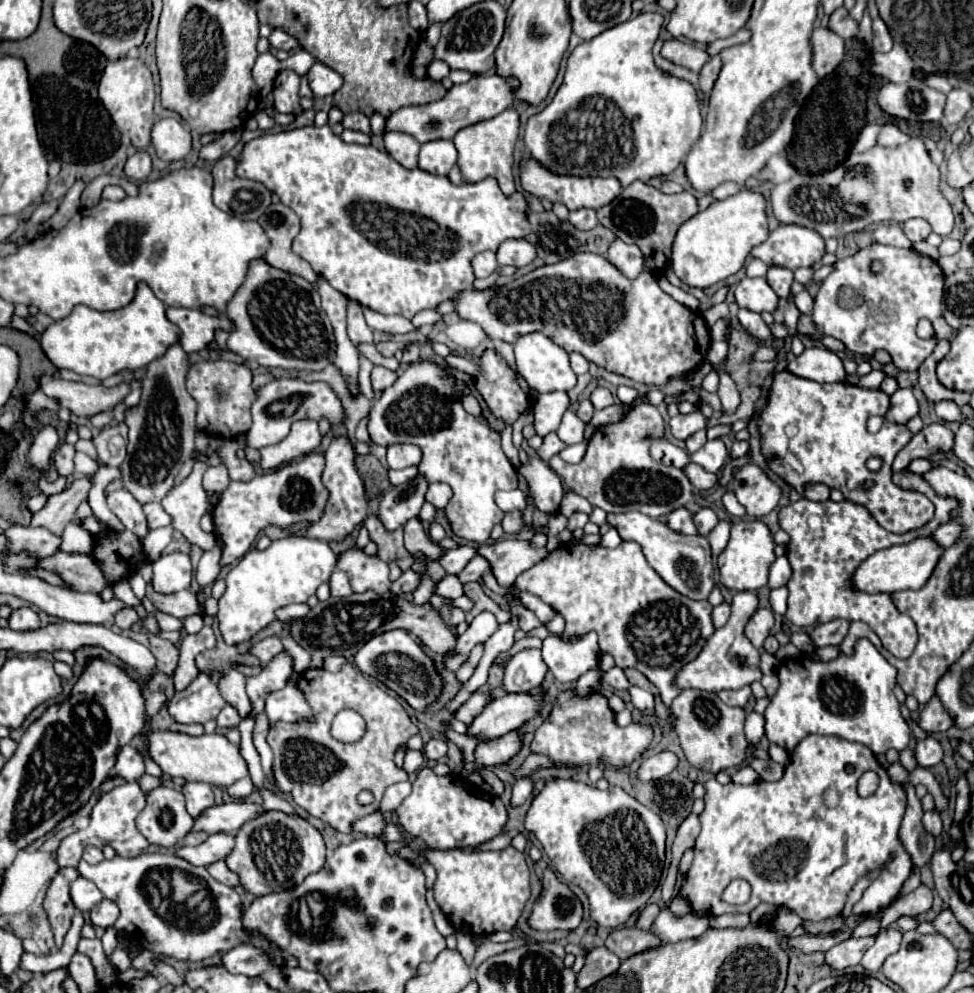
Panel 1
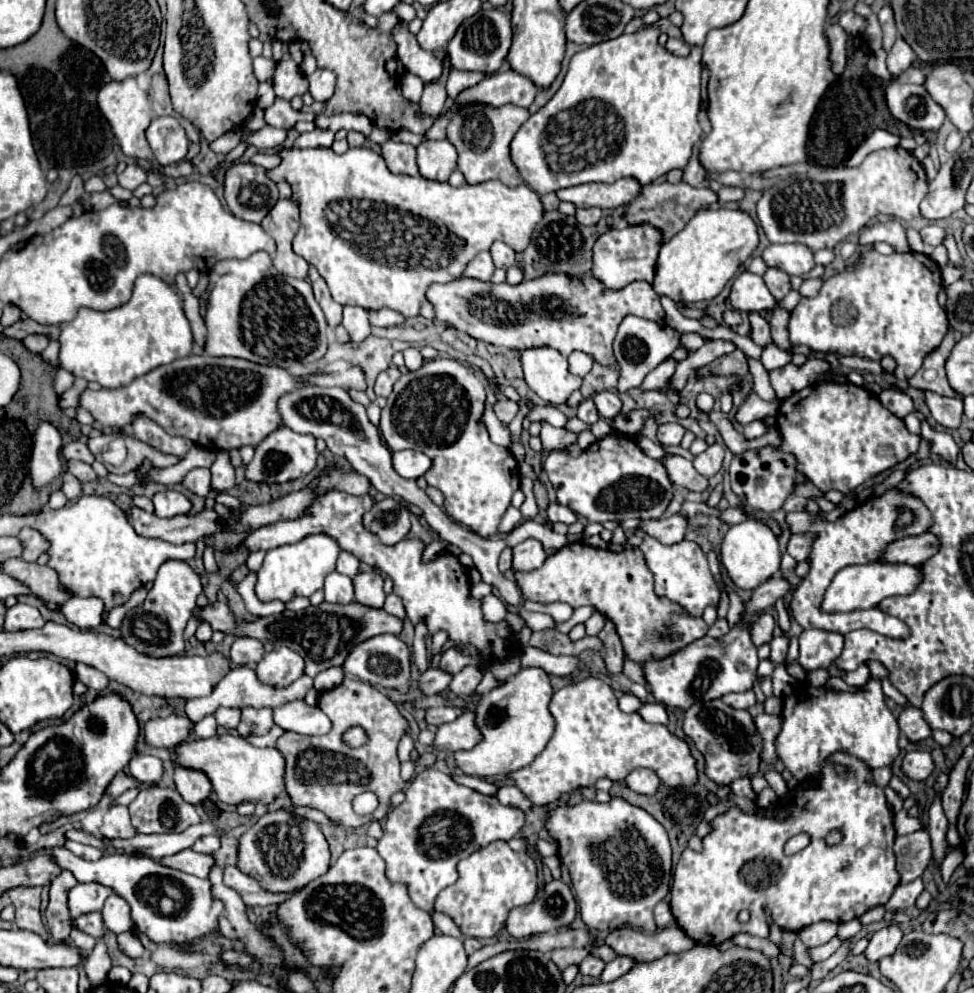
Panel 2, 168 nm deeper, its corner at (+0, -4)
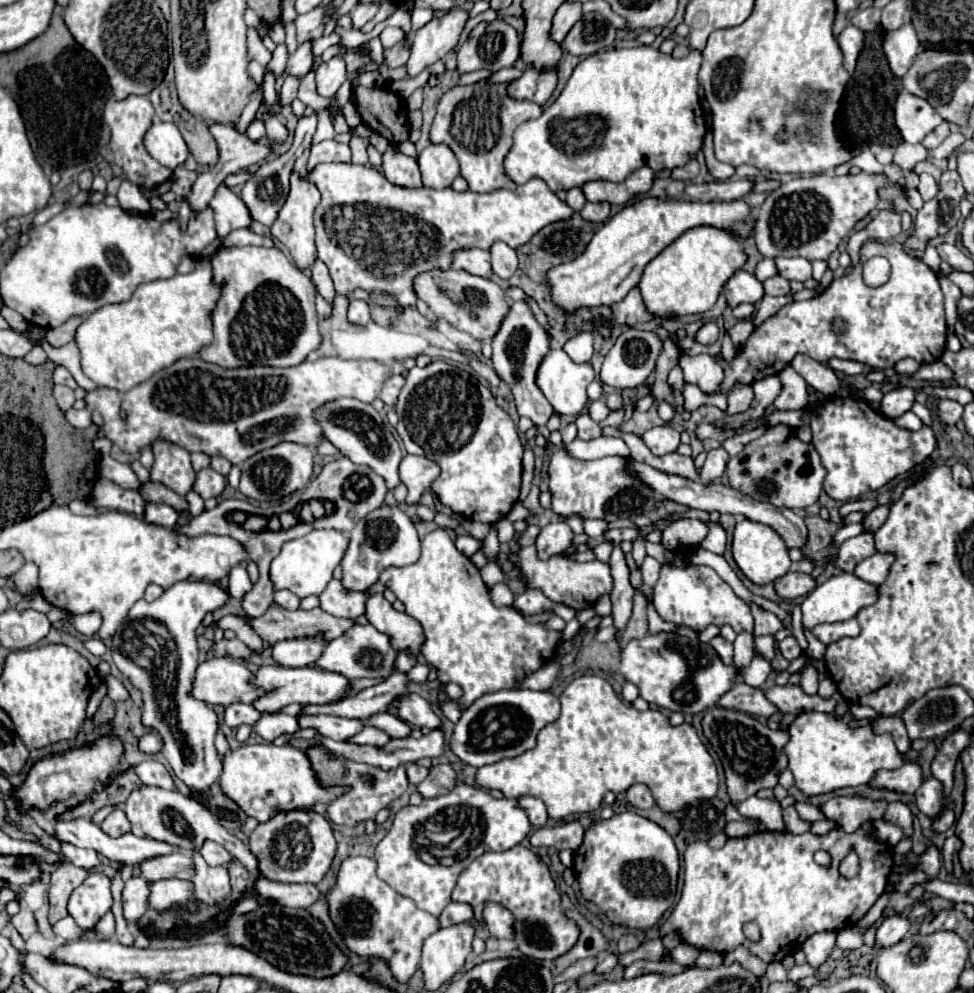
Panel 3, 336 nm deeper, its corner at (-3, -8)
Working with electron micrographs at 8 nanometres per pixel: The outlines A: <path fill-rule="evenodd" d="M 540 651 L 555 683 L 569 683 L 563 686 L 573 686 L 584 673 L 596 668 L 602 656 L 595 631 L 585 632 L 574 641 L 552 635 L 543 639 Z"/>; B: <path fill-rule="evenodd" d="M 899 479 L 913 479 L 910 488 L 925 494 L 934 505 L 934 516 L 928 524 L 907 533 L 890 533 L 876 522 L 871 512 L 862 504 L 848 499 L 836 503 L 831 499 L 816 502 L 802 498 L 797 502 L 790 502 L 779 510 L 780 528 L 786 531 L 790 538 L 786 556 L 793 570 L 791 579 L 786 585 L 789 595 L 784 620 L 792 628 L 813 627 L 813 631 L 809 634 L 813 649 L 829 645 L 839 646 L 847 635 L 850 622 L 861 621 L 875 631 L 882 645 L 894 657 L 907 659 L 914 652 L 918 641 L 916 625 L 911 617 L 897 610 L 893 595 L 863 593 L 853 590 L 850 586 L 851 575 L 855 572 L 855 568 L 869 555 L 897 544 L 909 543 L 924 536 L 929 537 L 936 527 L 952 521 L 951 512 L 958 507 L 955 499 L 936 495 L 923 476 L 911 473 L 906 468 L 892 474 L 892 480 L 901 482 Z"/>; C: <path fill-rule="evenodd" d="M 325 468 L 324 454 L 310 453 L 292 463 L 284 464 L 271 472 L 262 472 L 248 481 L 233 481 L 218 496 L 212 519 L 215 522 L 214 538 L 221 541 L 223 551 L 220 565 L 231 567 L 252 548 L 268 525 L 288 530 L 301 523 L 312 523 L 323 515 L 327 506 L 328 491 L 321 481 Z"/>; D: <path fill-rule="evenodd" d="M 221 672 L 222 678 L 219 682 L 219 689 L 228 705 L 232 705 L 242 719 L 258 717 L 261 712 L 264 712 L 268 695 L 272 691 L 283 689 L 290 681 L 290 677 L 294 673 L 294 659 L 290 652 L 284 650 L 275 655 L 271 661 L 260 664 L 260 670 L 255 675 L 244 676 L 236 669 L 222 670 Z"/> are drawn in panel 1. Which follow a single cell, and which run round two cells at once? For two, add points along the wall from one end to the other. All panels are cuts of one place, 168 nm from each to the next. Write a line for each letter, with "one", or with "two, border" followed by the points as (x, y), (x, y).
A: one
B: two, border (849, 622), (844, 618), (833, 618), (827, 622), (816, 624), (813, 627)
C: one
D: two, border (246, 676), (245, 692), (252, 704), (252, 716)

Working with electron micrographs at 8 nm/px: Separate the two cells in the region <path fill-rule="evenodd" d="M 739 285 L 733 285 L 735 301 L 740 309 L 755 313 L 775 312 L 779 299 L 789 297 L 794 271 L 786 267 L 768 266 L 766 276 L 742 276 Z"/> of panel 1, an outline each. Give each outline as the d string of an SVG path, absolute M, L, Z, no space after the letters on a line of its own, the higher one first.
M768 266L766 279L779 298L789 297L791 284L794 282L794 271L786 267Z
M742 276L739 285L733 285L735 301L740 309L748 309L755 313L764 311L775 312L779 304L779 297L767 283L764 277Z

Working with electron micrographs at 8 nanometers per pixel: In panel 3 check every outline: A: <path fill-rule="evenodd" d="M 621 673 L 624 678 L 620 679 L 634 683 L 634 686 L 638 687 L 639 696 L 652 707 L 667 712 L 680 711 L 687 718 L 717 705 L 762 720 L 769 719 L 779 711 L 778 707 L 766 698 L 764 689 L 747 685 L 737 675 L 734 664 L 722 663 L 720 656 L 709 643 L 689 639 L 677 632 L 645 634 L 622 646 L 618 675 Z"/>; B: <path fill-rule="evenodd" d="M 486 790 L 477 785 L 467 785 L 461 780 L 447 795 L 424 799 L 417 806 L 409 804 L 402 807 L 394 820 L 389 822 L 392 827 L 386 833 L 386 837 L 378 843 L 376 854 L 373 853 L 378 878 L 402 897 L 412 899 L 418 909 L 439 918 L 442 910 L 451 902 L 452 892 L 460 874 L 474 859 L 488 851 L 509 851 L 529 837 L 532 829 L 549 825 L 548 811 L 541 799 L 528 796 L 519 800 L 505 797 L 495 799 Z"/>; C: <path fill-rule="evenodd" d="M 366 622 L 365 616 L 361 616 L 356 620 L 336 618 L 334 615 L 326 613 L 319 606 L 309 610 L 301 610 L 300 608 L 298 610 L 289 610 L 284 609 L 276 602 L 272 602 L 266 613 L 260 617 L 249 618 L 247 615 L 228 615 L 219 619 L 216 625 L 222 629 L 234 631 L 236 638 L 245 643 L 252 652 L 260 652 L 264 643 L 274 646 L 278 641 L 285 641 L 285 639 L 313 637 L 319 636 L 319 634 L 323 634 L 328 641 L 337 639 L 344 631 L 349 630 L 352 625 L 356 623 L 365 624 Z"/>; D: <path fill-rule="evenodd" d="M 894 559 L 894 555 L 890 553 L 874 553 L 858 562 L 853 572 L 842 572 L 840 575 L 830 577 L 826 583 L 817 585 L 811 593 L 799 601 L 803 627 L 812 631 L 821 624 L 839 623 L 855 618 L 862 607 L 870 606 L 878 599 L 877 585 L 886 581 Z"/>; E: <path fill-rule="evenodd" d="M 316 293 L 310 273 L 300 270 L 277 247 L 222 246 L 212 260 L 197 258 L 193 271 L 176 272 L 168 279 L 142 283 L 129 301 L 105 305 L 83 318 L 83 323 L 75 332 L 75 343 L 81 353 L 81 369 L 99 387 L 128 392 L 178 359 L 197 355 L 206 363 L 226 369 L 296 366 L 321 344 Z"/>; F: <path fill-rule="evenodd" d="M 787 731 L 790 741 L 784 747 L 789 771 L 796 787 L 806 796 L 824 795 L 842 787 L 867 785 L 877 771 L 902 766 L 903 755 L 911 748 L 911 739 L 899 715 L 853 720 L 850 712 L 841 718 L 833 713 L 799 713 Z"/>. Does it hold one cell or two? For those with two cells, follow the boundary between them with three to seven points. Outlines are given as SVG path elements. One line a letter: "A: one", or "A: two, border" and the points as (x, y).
A: two, border (740, 678), (717, 701), (718, 704)
B: two, border (519, 800), (518, 803), (526, 811), (529, 823), (533, 828)
C: two, border (249, 618), (253, 630), (264, 642)
D: two, border (852, 573), (864, 580), (876, 586)
E: two, border (211, 260), (213, 279), (219, 284), (220, 293), (210, 315), (213, 339), (198, 354)
F: two, border (853, 720), (850, 723), (853, 727), (864, 724), (875, 734), (887, 733), (903, 754)

